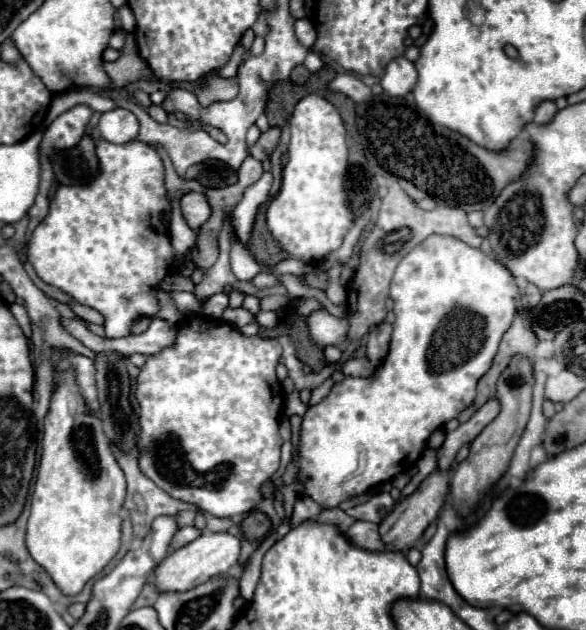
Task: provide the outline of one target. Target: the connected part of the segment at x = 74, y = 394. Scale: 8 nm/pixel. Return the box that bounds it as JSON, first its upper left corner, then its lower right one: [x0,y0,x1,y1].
[25,367,125,595]

